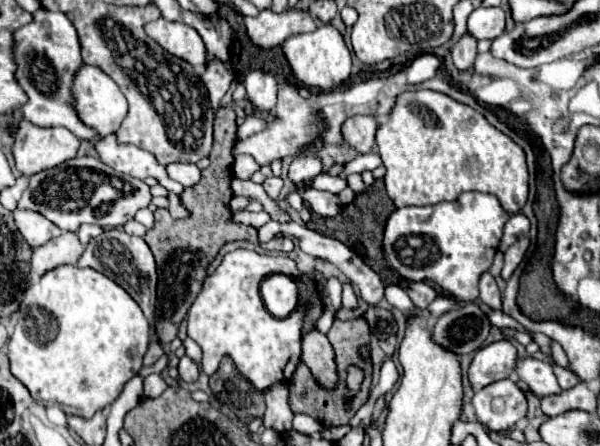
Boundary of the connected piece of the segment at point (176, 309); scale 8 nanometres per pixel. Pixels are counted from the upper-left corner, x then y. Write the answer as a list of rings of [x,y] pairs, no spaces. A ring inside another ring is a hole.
[[[221,107],[215,113],[215,137],[213,137],[213,149],[211,149],[211,165],[203,169],[203,177],[195,187],[189,187],[181,195],[181,203],[191,213],[187,219],[173,219],[167,209],[155,211],[155,227],[145,233],[145,243],[151,247],[155,261],[157,261],[157,273],[159,273],[159,285],[157,285],[157,305],[155,305],[155,321],[153,321],[153,333],[157,335],[159,343],[171,343],[177,337],[177,327],[181,319],[187,315],[193,299],[203,287],[205,271],[209,263],[217,257],[219,249],[227,241],[245,239],[255,245],[261,245],[269,251],[283,251],[285,247],[293,247],[293,241],[289,237],[273,237],[269,243],[261,243],[257,237],[255,227],[247,225],[235,225],[229,221],[231,213],[227,211],[227,203],[233,197],[231,191],[231,145],[235,139],[237,123],[235,123],[235,111],[231,107]]]

